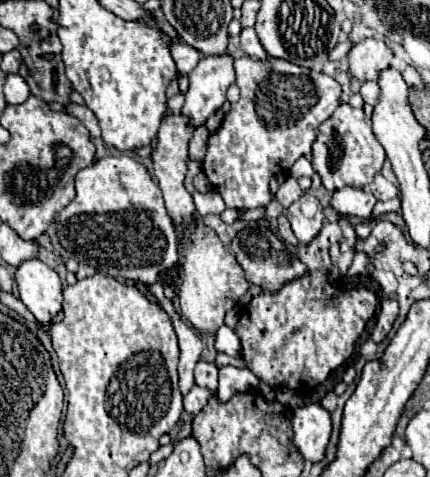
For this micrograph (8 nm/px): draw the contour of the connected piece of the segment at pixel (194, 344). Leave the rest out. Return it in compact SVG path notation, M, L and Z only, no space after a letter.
M155 283L149 286L149 290L156 297L159 304L161 304L166 313L170 315L172 319L172 325L174 325L174 331L178 335L178 341L180 341L180 365L178 365L178 373L180 373L180 391L182 395L186 395L192 387L194 387L194 365L198 363L200 359L200 353L202 353L202 339L200 335L180 319L180 315L176 313L176 309L172 307L170 300L166 299L162 285Z

